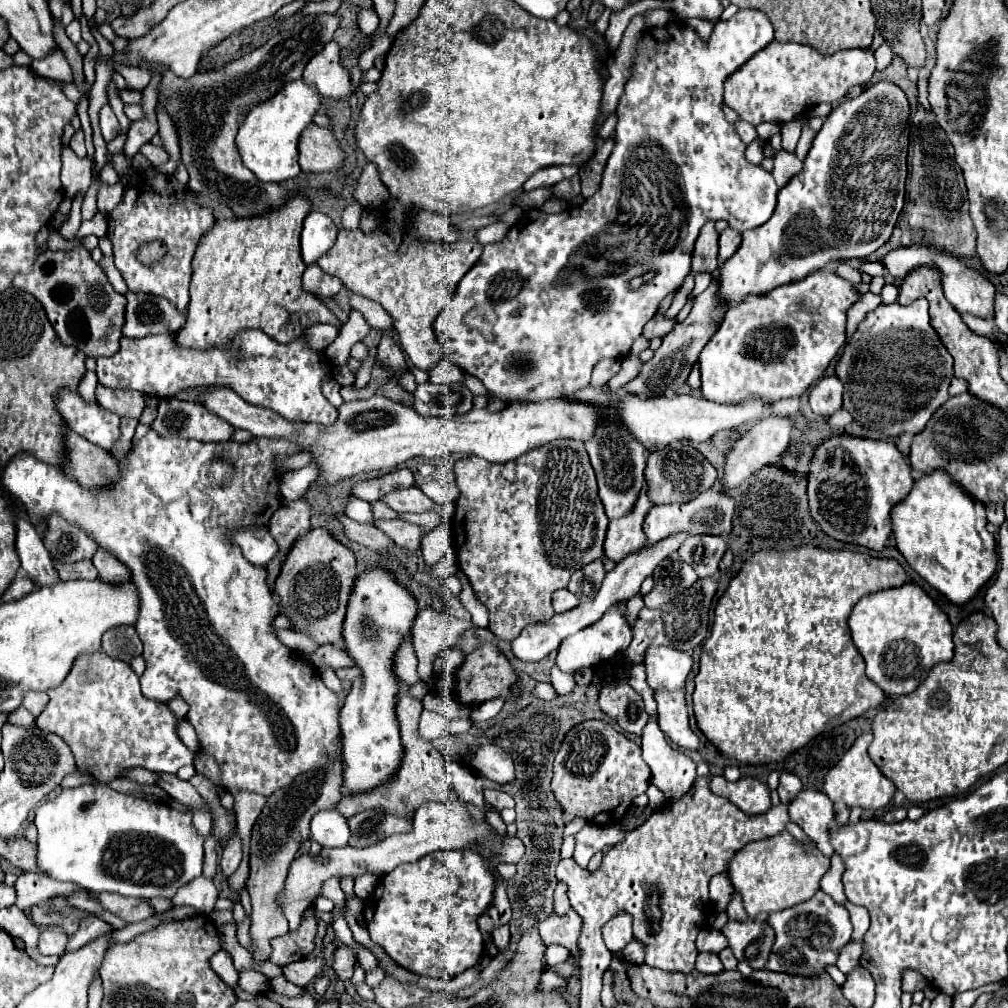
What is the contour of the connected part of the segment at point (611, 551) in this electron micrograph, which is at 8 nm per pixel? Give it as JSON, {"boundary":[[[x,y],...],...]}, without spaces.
{"boundary":[[[644,486],[642,496],[638,498],[638,508],[634,512],[630,512],[630,516],[624,516],[622,520],[610,522],[606,540],[604,540],[604,554],[610,560],[614,560],[618,564],[628,554],[642,548],[642,544],[646,542],[646,536],[642,532],[642,520],[650,508],[652,508],[652,504],[646,496],[646,486]]]}

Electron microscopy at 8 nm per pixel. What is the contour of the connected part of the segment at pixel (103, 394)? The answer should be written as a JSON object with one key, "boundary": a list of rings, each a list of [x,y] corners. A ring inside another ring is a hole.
{"boundary":[[[98,384],[96,388],[96,400],[100,406],[108,408],[110,412],[118,416],[130,416],[140,418],[144,410],[144,394],[130,390],[130,388],[108,388]]]}

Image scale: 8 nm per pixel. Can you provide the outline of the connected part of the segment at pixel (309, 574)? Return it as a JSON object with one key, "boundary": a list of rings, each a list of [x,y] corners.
{"boundary":[[[324,528],[310,530],[298,538],[276,578],[274,596],[284,608],[292,630],[300,630],[310,636],[318,646],[338,644],[342,640],[342,622],[346,614],[346,602],[356,580],[356,558],[354,554],[334,540]]]}

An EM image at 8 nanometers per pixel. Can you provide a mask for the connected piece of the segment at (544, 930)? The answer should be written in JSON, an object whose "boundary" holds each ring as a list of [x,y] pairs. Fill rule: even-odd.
{"boundary":[[[572,910],[566,916],[556,916],[552,914],[550,918],[546,918],[544,922],[540,922],[538,926],[540,936],[544,940],[544,946],[550,944],[562,944],[572,952],[574,958],[574,972],[572,978],[580,982],[580,948],[578,948],[578,938],[580,938],[580,930],[582,930],[582,918]]]}

